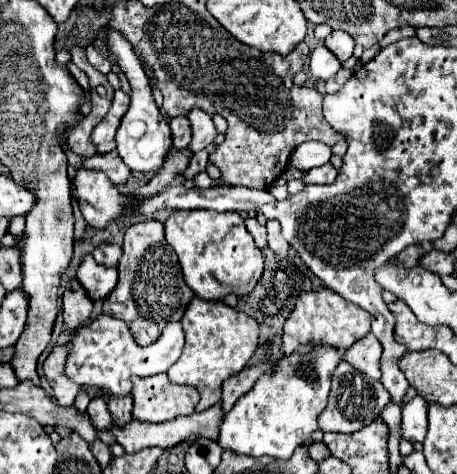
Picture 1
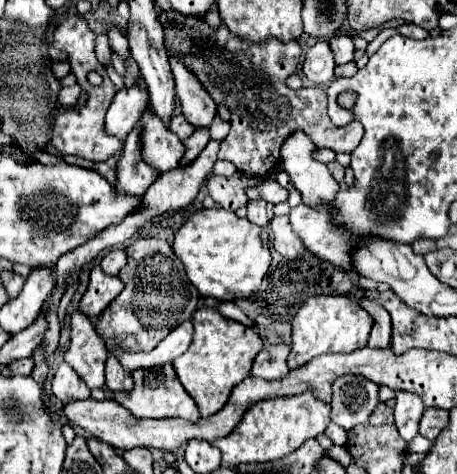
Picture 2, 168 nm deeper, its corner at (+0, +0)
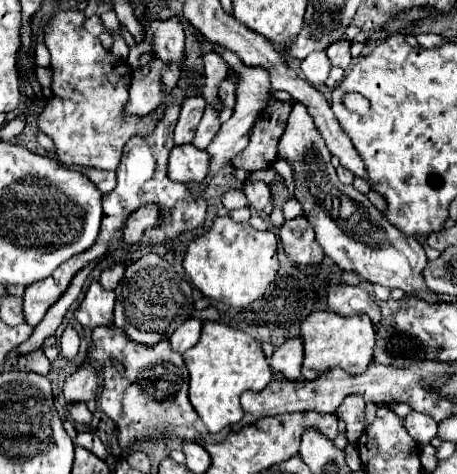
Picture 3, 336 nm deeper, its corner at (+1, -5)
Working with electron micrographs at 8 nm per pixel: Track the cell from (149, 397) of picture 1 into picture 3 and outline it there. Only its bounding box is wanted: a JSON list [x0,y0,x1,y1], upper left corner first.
[88,327,206,449]

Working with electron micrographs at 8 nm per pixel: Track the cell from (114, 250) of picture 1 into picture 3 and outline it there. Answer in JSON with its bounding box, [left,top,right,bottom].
[98,263,124,289]

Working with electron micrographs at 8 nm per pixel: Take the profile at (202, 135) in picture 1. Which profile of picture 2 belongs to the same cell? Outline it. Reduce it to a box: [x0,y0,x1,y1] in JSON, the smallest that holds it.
[171,58,217,130]

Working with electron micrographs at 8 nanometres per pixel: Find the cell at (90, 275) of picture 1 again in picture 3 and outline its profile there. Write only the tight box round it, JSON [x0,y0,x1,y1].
[74,281,116,327]

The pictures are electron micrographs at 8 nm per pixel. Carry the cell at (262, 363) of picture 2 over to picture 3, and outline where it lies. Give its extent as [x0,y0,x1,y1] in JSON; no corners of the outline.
[270,337,304,379]

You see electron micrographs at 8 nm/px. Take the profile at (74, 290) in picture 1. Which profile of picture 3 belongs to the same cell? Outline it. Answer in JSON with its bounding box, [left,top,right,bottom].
[64,365,98,403]

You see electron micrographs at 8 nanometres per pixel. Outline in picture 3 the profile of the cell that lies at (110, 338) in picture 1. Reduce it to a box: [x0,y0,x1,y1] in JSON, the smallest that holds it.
[170,319,202,353]

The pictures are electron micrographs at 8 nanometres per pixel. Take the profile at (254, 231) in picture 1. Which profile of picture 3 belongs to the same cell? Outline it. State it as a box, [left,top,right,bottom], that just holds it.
[244,181,270,211]

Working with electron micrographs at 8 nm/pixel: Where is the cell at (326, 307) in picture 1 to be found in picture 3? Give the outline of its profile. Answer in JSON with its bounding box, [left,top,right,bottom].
[302,311,374,381]

